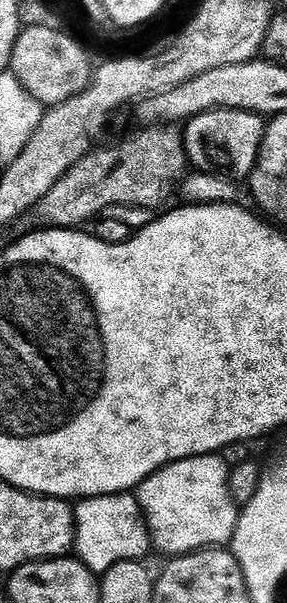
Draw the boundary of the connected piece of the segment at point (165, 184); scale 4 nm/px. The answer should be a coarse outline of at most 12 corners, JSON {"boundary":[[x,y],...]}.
{"boundary":[[148,124],[88,152],[40,200],[40,228],[111,206],[160,206],[185,177],[184,136]]}

